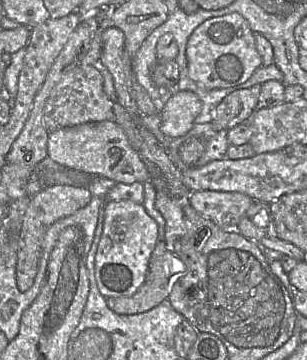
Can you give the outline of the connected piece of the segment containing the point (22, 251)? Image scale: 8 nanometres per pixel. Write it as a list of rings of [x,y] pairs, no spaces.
[[[58,185],[41,190],[31,198],[18,237],[16,283],[21,292],[30,289],[34,283],[47,230],[59,219],[70,216],[88,205],[92,197],[87,187]]]

